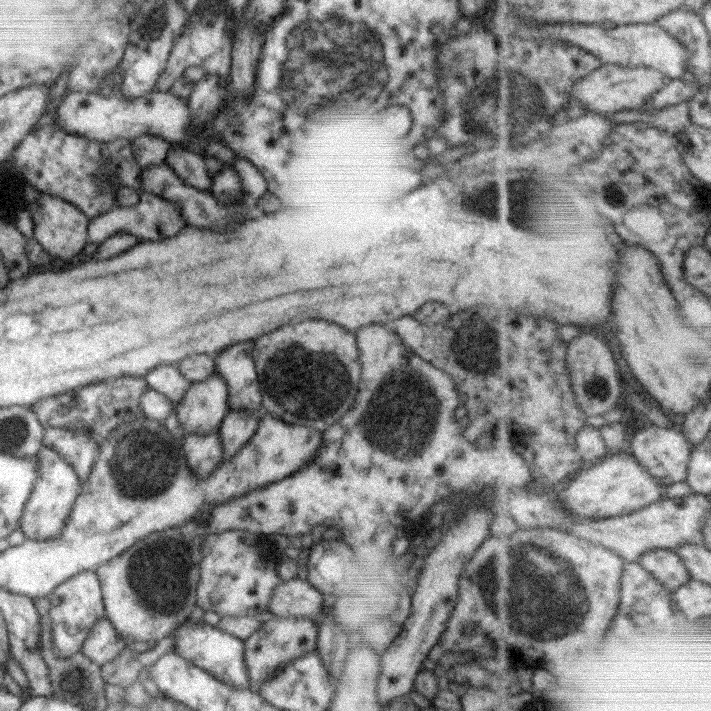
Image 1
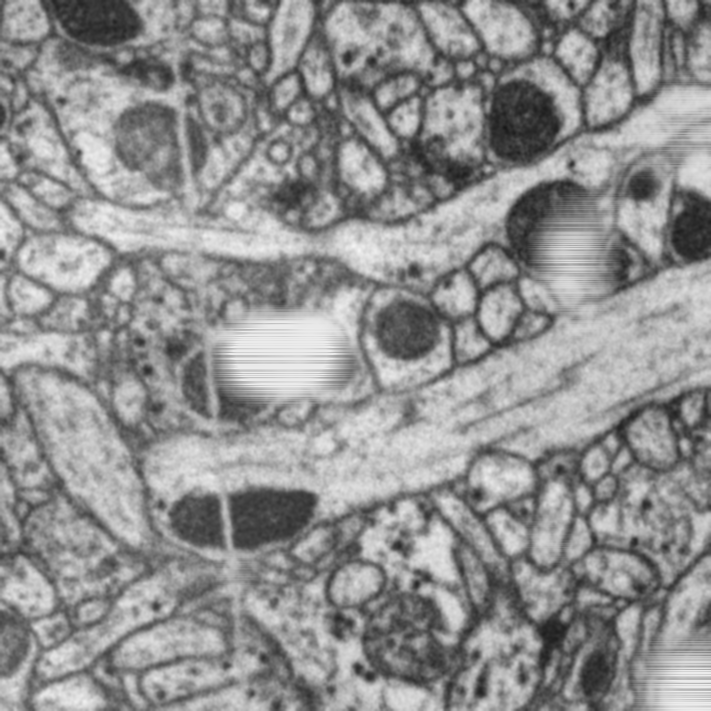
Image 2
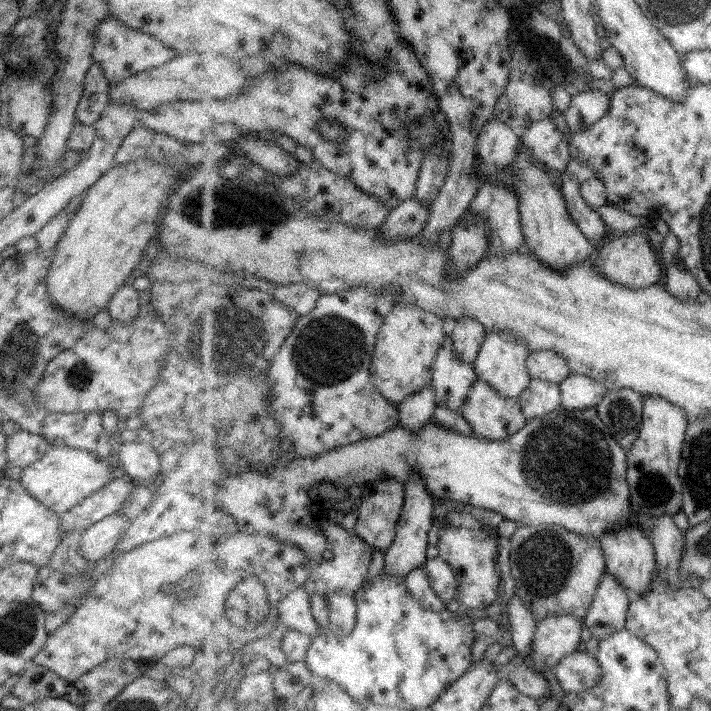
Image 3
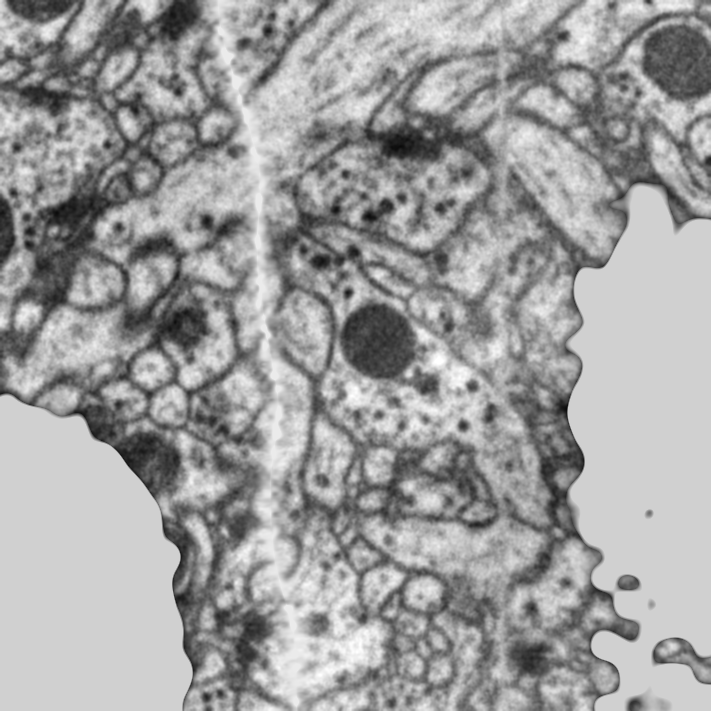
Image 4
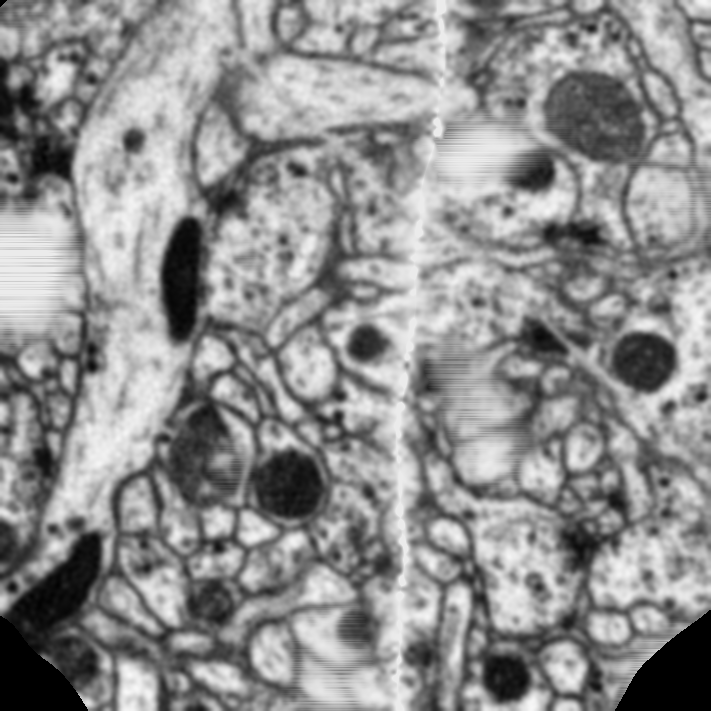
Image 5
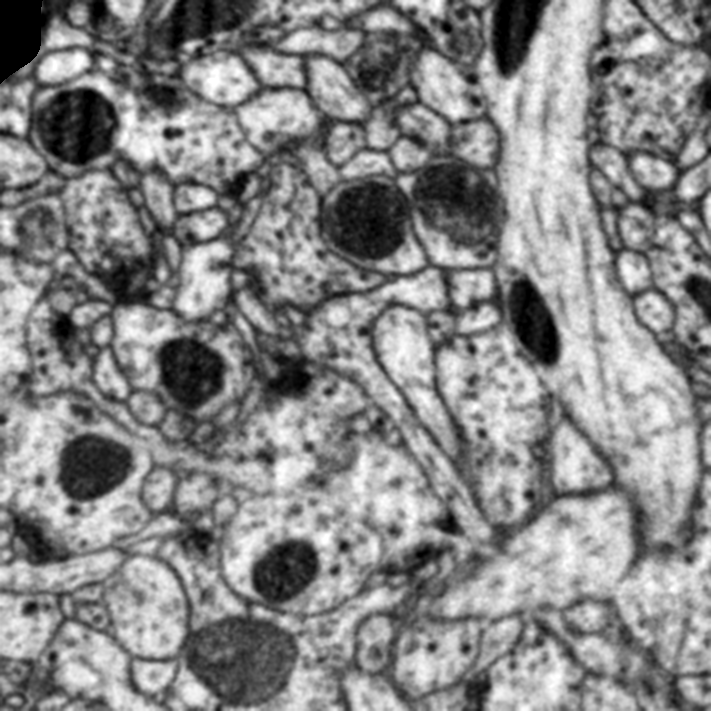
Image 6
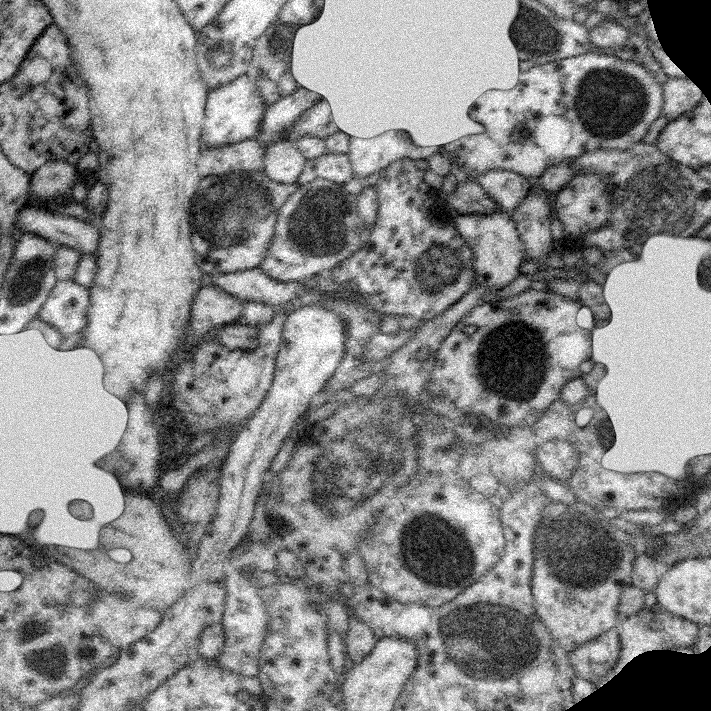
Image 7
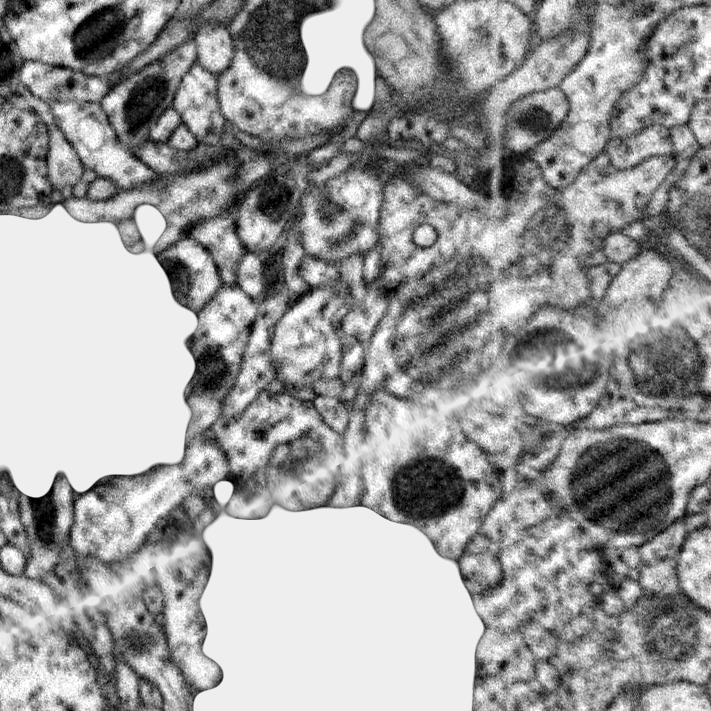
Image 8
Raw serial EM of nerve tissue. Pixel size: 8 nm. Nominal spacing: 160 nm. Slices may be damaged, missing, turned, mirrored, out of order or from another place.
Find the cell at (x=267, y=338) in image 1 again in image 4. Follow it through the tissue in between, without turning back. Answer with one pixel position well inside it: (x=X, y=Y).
(x=305, y=325)

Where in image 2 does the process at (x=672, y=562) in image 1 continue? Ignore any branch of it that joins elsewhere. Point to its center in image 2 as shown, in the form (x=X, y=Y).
(x=55, y=195)

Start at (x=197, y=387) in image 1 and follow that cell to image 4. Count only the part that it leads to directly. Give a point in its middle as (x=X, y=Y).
(x=196, y=334)

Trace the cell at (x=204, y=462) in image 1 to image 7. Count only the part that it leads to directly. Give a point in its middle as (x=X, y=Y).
(x=318, y=227)

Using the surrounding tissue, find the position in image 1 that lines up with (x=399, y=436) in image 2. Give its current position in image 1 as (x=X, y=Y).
(x=321, y=271)

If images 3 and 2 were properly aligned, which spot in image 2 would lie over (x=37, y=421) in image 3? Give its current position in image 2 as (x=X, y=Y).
(x=33, y=325)

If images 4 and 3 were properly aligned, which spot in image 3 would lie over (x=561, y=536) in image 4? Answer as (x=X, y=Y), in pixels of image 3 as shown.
(x=148, y=544)

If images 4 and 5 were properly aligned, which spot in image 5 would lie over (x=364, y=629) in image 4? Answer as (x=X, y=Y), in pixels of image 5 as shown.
(x=568, y=532)

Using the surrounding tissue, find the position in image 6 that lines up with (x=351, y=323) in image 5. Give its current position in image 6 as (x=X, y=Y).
(x=377, y=391)

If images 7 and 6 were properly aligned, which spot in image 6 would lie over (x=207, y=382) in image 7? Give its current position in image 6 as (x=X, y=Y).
(x=504, y=370)

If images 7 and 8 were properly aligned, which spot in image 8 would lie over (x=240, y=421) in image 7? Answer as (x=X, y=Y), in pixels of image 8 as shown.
(x=366, y=228)

